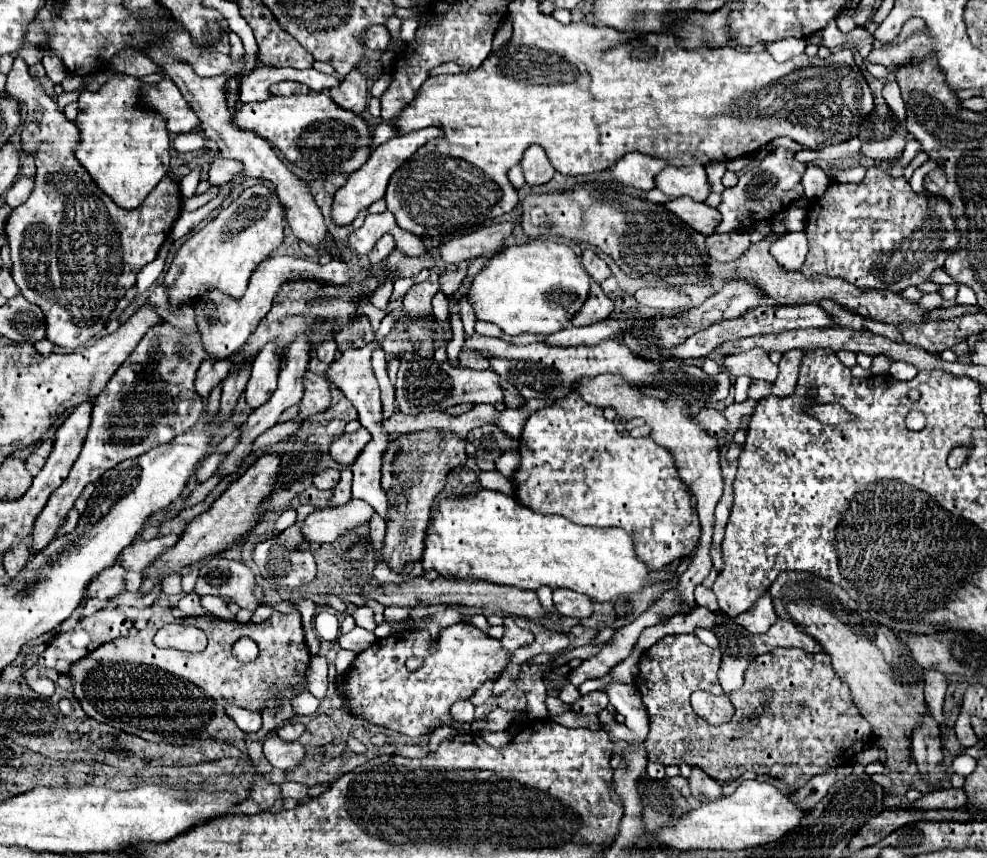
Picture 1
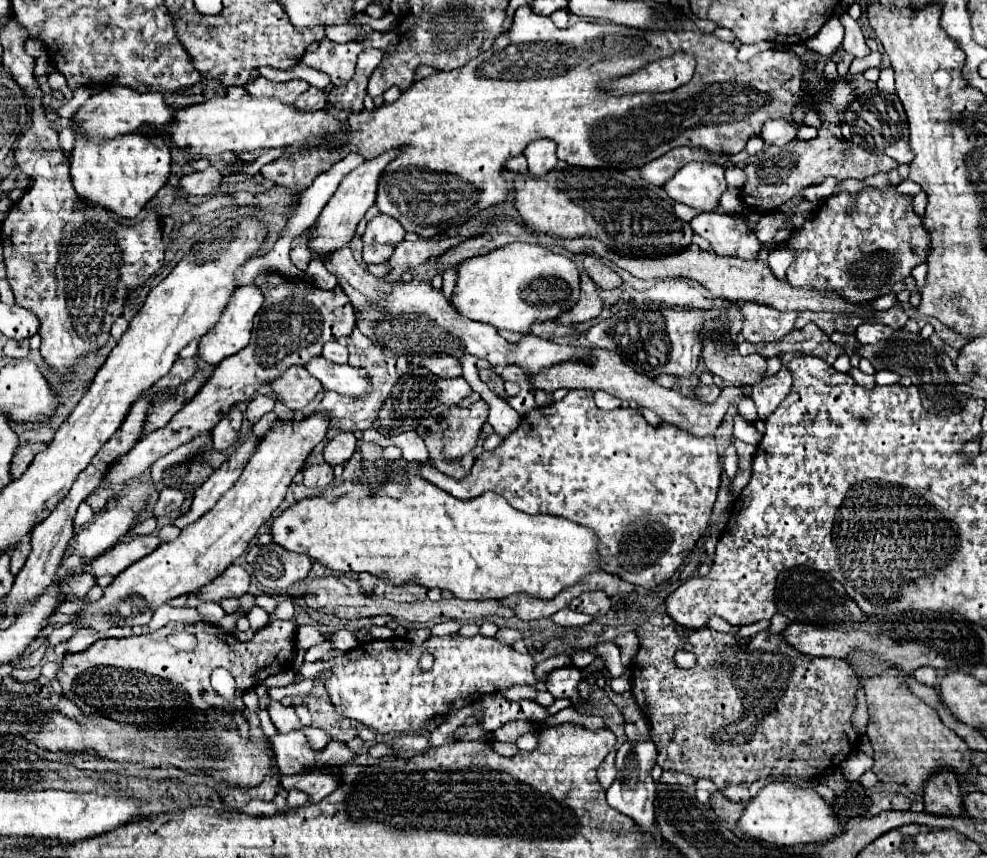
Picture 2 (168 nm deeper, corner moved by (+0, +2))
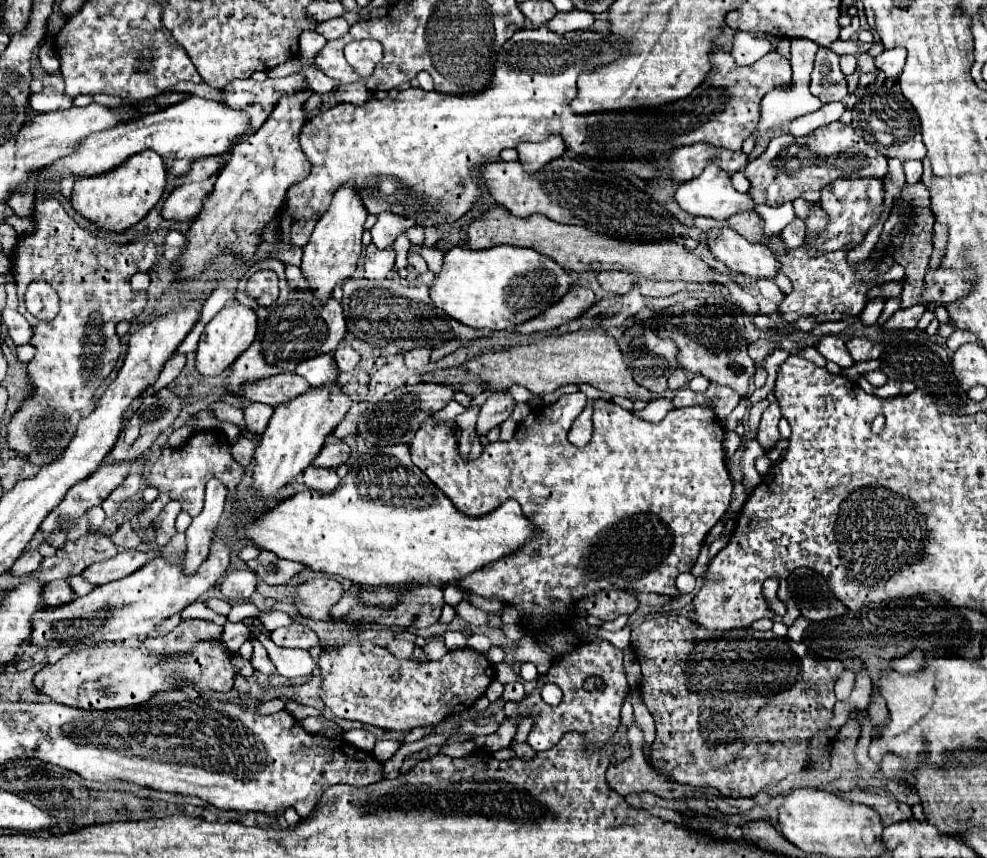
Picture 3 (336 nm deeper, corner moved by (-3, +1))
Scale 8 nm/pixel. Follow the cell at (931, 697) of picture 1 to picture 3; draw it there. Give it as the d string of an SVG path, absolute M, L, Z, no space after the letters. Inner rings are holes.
M919 650L911 652L909 656L897 660L897 664L893 666L897 672L903 672L903 674L911 674L911 672L919 672L925 668L925 654L921 654Z

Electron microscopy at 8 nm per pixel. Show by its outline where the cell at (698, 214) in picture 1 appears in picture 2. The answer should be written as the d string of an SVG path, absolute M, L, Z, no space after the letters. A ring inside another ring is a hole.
M700 213L692 219L692 229L696 235L704 237L710 243L710 251L716 255L740 257L740 259L758 259L762 243L756 233L744 225L738 217L728 213Z

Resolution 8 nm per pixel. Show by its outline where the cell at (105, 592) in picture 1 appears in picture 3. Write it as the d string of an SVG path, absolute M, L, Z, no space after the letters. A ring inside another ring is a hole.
M57 580L57 582L49 582L45 584L43 588L43 604L49 604L49 606L61 606L61 604L67 604L69 600L75 598L75 592L73 588L69 586L67 580Z

